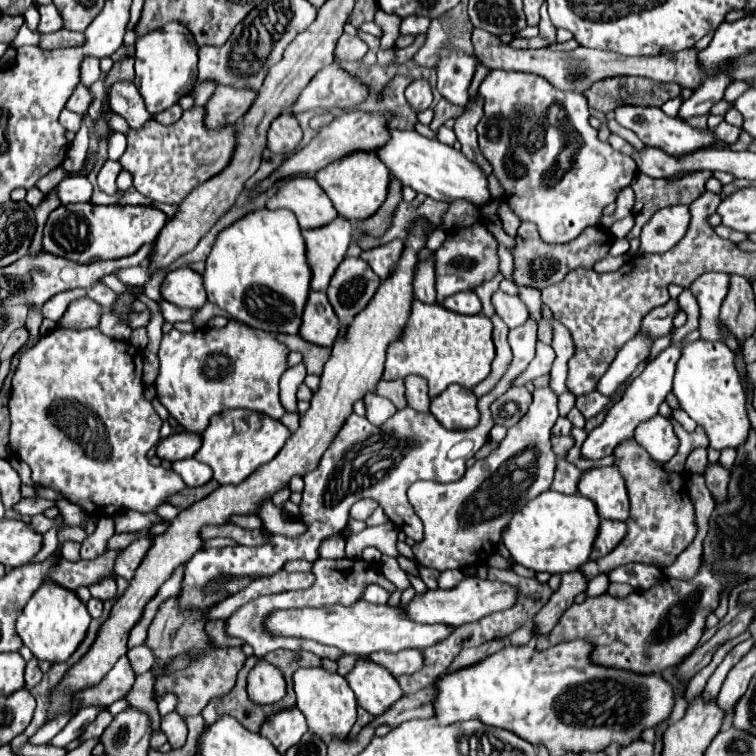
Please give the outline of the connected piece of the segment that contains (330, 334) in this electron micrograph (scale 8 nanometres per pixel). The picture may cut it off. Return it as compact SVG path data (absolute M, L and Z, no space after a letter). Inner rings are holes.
M311 296L303 312L303 324L301 324L299 334L307 342L321 344L321 346L333 346L339 330L341 330L339 318L335 318L335 312L327 296Z

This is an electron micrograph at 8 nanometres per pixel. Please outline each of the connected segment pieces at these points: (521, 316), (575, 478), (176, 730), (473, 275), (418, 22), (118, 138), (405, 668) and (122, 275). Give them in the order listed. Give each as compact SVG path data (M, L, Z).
M497 290L491 298L497 316L509 326L509 328L517 328L527 320L527 306L519 300L519 296L509 296L501 290Z
M559 460L551 490L561 492L561 494L577 494L577 484L579 484L581 474L583 472L575 464L571 464L567 460Z
M169 712L167 716L163 716L163 728L161 728L167 738L169 738L169 744L173 748L181 748L185 744L185 738L187 738L187 726L183 722L183 718L177 714L177 712Z
M475 222L467 228L455 228L447 232L447 240L435 252L435 274L437 274L437 302L441 304L443 298L461 292L473 290L485 280L491 280L499 272L499 254L497 254L497 240L487 230L483 222Z
M411 16L411 18L403 18L401 22L401 34L421 34L425 32L427 26L427 18L419 18L419 16Z
M113 132L107 138L108 158L113 161L118 161L127 148L127 140L124 134Z
M401 650L399 654L379 652L379 654L371 654L369 658L373 662L377 662L379 666L387 668L393 676L413 674L415 670L419 670L419 666L423 666L423 654L421 654L421 650Z
M141 264L137 268L125 268L125 270L119 270L119 280L123 284L129 284L129 286L143 286L147 280L149 280L149 274L147 274L147 266Z

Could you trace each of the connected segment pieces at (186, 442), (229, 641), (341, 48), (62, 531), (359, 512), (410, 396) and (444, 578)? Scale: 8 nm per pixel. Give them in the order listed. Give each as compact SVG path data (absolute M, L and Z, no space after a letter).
M175 432L157 444L157 456L161 460L185 460L193 458L201 446L201 434L195 432Z
M211 620L211 622L205 624L205 630L207 630L209 638L211 638L211 644L213 644L213 646L241 646L243 640L239 640L239 638L229 638L229 636L225 634L223 626L225 626L223 620Z
M343 32L343 36L337 42L335 56L339 60L361 60L367 52L367 44L359 36L349 36Z
M63 526L63 528L59 528L57 538L59 538L59 542L65 542L65 540L83 542L83 540L87 538L87 534L85 534L83 528L77 528L77 526Z
M361 500L361 502L357 502L353 508L351 508L351 516L355 518L355 520L367 520L369 518L369 514L377 508L379 504L375 502L375 500Z
M407 376L405 378L407 388L407 402L413 410L429 412L429 396L427 396L427 380L421 376Z
M443 570L439 574L439 588L453 588L463 580L463 572L461 570Z

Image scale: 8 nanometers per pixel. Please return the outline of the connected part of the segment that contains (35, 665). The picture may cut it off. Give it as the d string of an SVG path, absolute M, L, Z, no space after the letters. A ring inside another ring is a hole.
M31 658L31 660L27 662L27 668L25 668L25 682L27 682L27 688L37 686L39 680L41 680L41 676L43 676L43 672L41 672L41 668L39 668L39 660L37 660L37 658Z

